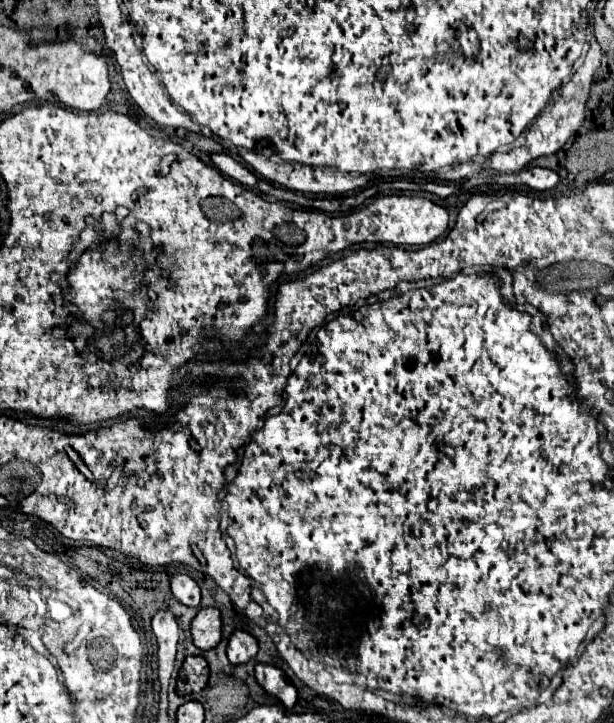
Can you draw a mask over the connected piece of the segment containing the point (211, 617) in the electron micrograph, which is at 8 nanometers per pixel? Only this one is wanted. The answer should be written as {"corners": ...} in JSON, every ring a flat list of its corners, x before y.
{"corners":[[201,608,191,622,193,644,199,650,211,650,221,640,221,614,217,608]]}

